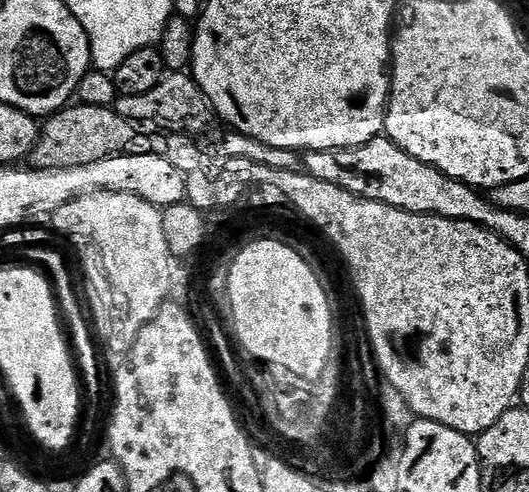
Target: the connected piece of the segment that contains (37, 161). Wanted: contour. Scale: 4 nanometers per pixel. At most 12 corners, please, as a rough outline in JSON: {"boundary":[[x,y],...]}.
{"boundary":[[70,104],[41,125],[35,169],[121,153],[170,156],[166,134],[108,105]]}

